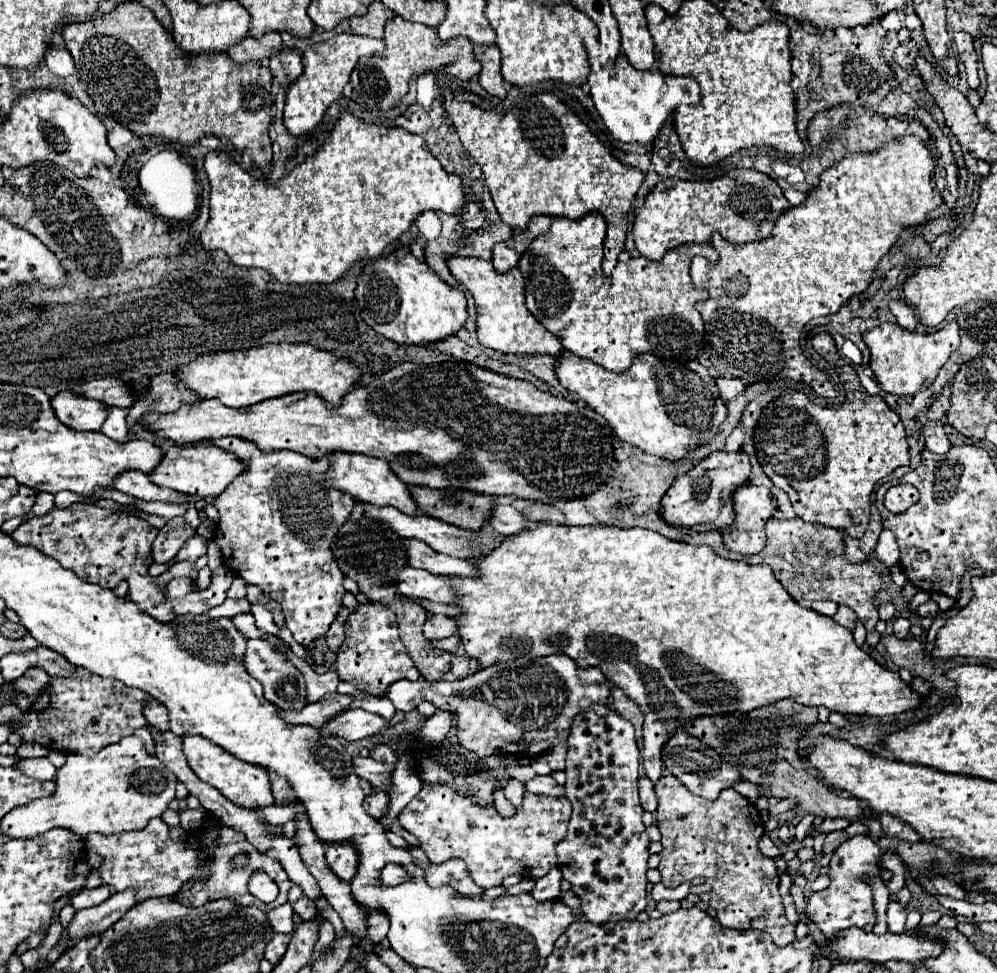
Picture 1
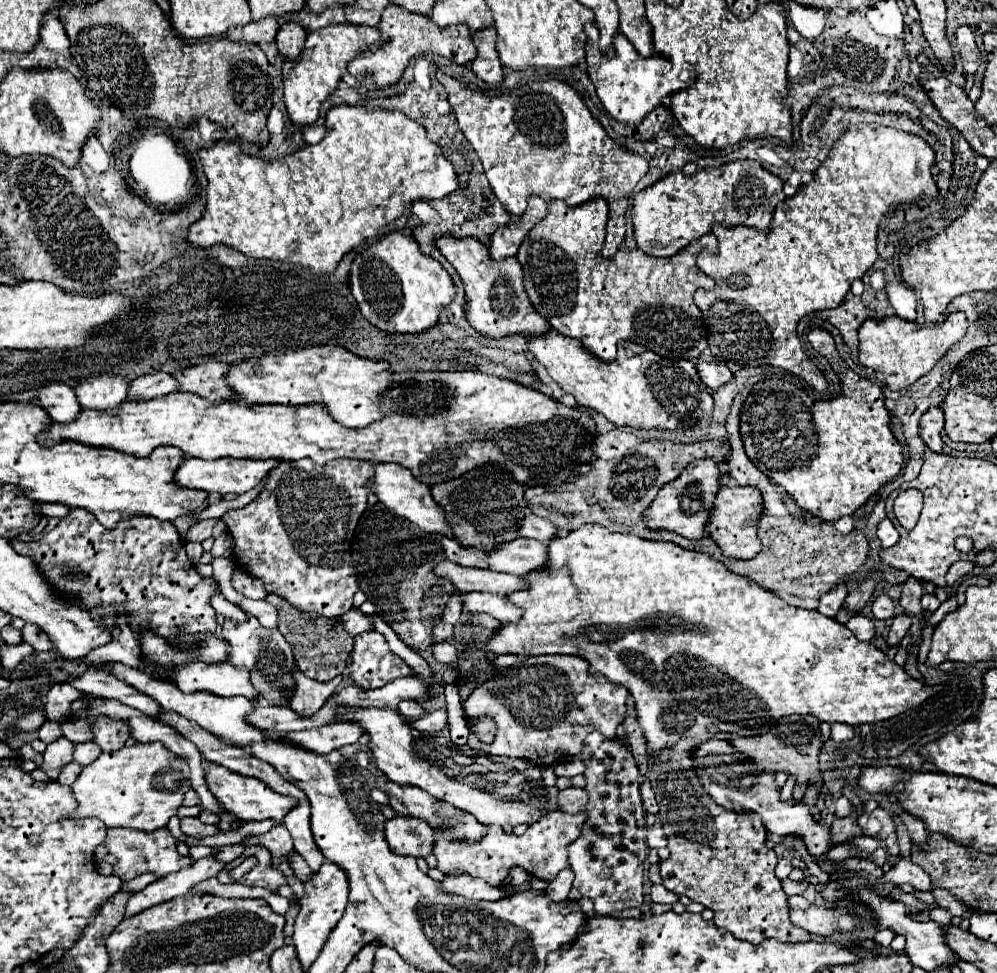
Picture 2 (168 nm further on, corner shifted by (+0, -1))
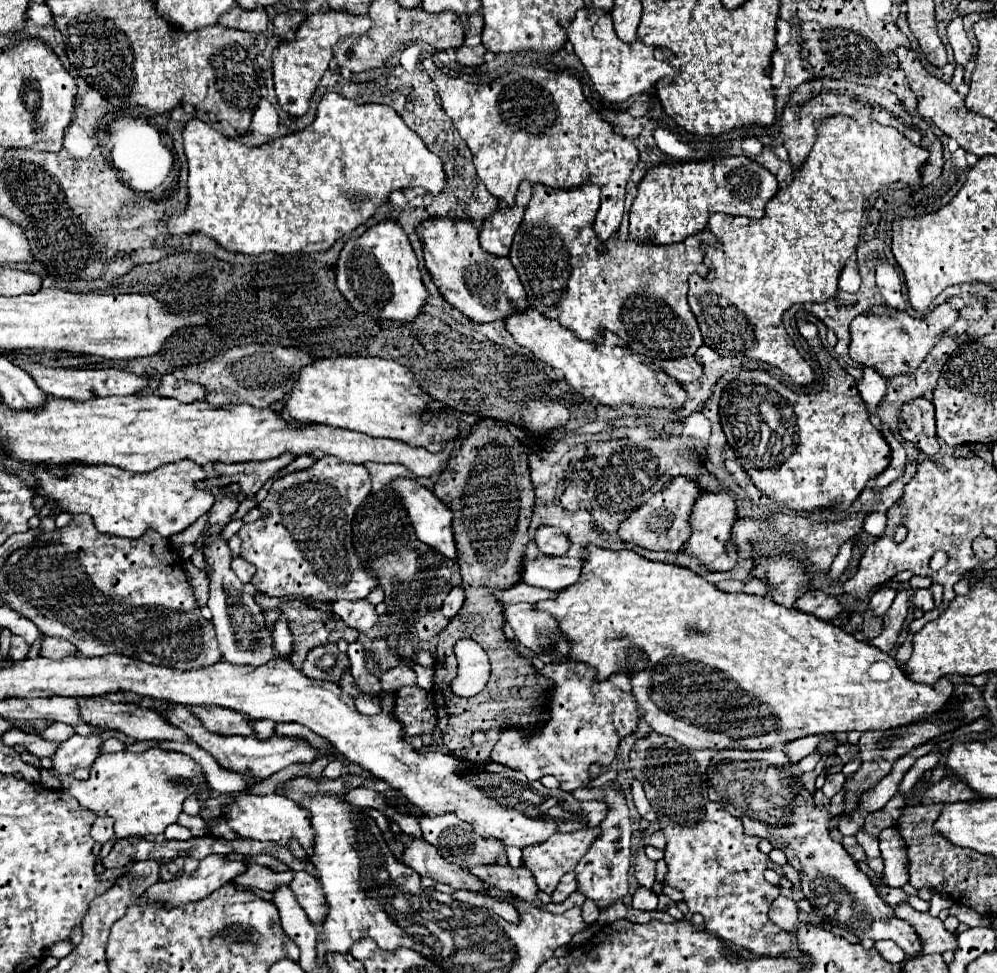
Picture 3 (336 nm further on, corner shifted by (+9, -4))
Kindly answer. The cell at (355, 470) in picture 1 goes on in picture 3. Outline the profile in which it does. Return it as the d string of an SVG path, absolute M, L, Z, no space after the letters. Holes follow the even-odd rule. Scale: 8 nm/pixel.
M395 479L389 483L389 489L397 491L401 495L405 509L409 511L409 519L417 531L417 539L421 539L429 547L441 551L447 559L457 559L457 547L455 547L455 539L453 539L453 529L451 529L451 521L453 521L451 509L443 501L439 501L435 493L421 487L413 479Z

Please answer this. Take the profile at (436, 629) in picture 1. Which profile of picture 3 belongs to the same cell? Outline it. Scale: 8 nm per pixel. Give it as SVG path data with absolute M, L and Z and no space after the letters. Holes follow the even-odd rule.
M453 587L453 589L449 591L449 595L445 597L445 601L443 601L443 607L441 607L443 615L445 615L445 617L449 617L449 619L451 619L451 617L455 617L455 615L457 615L457 611L461 609L463 601L465 601L463 587Z

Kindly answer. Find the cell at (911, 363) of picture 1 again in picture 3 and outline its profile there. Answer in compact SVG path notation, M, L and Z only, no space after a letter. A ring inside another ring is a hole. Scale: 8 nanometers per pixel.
M949 301L937 305L931 313L927 313L921 319L911 317L907 311L891 307L885 307L885 311L873 309L867 315L859 315L853 319L849 357L865 367L875 367L877 371L881 371L881 375L887 377L915 371L927 357L929 349L935 347L935 343L955 323L957 317L959 311Z

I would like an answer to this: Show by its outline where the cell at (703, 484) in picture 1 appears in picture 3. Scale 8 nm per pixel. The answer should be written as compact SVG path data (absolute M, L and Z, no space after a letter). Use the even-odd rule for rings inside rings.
M685 477L671 479L657 495L653 495L633 515L629 515L625 523L621 523L619 539L623 539L625 543L635 543L649 551L681 551L681 547L687 543L691 535L689 515L697 497L699 497L699 487L695 481Z

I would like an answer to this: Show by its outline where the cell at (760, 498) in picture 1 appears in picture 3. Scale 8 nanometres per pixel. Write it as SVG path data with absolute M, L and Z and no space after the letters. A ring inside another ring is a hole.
M701 493L689 515L691 537L685 543L685 553L689 553L695 559L701 559L701 565L705 565L707 571L731 571L737 563L737 549L731 541L731 527L735 521L735 501L729 493Z

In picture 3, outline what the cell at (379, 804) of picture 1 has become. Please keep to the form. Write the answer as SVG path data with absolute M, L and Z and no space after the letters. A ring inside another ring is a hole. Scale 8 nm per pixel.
M399 833L397 839L401 839L401 843L409 843L405 857L401 857L401 861L409 867L413 867L421 877L431 877L439 883L447 883L453 889L465 889L465 891L473 891L473 893L485 893L497 901L507 901L513 903L517 907L519 899L511 893L505 893L485 881L481 881L479 877L471 875L469 871L463 871L457 865L447 863L433 845L425 843L423 839L413 839L409 835Z

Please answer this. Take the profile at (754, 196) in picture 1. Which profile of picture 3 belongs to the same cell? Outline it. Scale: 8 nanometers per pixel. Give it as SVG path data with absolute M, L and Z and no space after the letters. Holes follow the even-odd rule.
M725 157L717 163L687 161L649 167L629 209L629 235L639 243L669 245L703 231L713 213L761 219L767 201L779 191L777 179L749 157Z

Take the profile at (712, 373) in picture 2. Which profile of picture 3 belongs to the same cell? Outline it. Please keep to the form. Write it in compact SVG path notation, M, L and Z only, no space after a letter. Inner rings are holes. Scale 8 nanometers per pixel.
M677 357L677 359L667 359L667 361L655 359L653 363L659 369L667 369L667 373L673 379L677 379L679 383L691 383L691 381L699 379L703 373L703 367L693 357Z

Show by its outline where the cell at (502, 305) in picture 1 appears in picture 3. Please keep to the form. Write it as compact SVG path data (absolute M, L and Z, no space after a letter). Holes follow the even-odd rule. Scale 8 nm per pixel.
M433 217L417 227L425 251L425 267L447 303L477 323L505 319L511 313L525 309L527 295L509 257L497 257L481 249L477 229L471 219Z

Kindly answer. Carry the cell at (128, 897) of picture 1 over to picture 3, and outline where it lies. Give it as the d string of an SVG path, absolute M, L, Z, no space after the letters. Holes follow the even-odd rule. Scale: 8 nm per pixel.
M209 855L199 863L199 869L195 873L181 873L177 879L167 883L159 881L149 887L149 891L141 899L161 899L169 905L201 901L245 871L245 863L233 861L225 855Z

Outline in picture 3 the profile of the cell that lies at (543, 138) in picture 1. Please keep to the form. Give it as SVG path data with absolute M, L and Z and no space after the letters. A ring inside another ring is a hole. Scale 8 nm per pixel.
M423 59L423 65L437 85L443 109L453 119L455 129L471 149L477 175L485 183L489 193L493 193L501 203L513 205L517 187L523 179L531 181L533 185L543 183L557 189L571 189L579 183L595 183L601 187L601 207L597 211L599 239L607 241L619 229L623 219L625 185L639 161L639 151L631 139L617 135L613 131L613 125L591 107L591 103L583 95L581 83L569 71L547 71L535 65L515 65L493 83L477 85L459 77L445 75L435 67L431 59Z

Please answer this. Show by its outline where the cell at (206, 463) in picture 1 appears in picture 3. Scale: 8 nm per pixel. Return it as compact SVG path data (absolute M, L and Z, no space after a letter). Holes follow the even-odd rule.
M283 453L277 459L269 459L269 461L249 461L249 463L233 463L233 465L215 463L213 465L215 475L205 479L203 487L217 489L229 483L239 483L245 495L255 495L269 477L273 477L277 471L285 469L293 461L295 457L291 453Z

